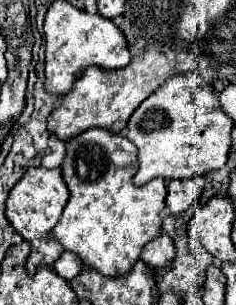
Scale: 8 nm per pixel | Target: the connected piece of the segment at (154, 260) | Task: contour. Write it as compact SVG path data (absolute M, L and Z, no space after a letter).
M162 233L142 249L140 259L152 269L162 269L172 263L174 255L176 255L176 249L174 249L172 239L166 233Z

